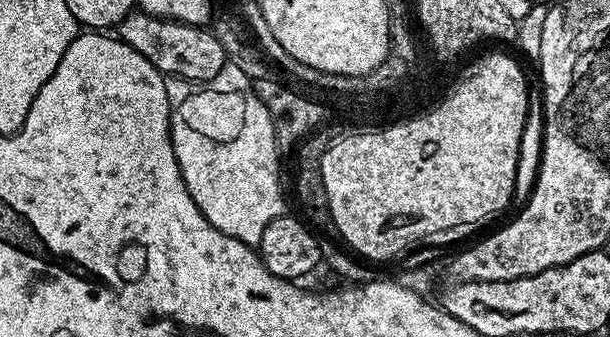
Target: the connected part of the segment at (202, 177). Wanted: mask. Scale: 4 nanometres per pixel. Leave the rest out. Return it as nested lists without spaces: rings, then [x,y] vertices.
[[[232,65],[225,66],[214,79],[203,84],[191,83],[188,79],[176,77],[169,77],[165,80],[165,88],[169,98],[169,136],[173,142],[175,157],[179,161],[181,176],[187,185],[187,193],[191,193],[191,197],[197,208],[203,213],[203,217],[207,217],[207,221],[211,221],[211,225],[215,225],[215,229],[219,229],[223,234],[235,237],[244,243],[257,245],[260,244],[263,237],[263,229],[267,229],[267,225],[271,225],[271,221],[275,221],[280,215],[286,214],[287,207],[285,207],[284,197],[281,196],[282,160],[278,156],[275,145],[275,129],[263,101],[259,101],[259,97],[254,93],[253,85],[254,80],[249,79],[247,73],[243,73],[243,69]]]

